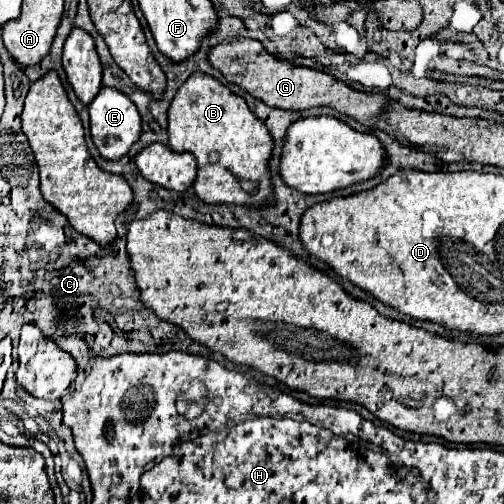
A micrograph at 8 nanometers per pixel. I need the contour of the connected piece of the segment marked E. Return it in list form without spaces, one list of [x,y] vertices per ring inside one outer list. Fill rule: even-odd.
[[[102,88],[94,98],[94,102],[90,104],[90,134],[104,160],[114,162],[126,156],[130,146],[138,142],[142,134],[142,120],[132,100],[114,88]]]

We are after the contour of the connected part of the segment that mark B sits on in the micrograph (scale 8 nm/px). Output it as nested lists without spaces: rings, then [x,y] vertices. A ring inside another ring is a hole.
[[[196,72],[192,74],[178,90],[170,112],[168,112],[168,136],[170,148],[174,152],[190,152],[198,160],[198,176],[194,182],[194,192],[200,200],[208,204],[236,204],[262,208],[264,204],[274,202],[274,186],[270,180],[270,158],[274,150],[274,140],[266,132],[266,126],[250,112],[246,100],[236,96],[230,88],[226,88],[216,78]]]

